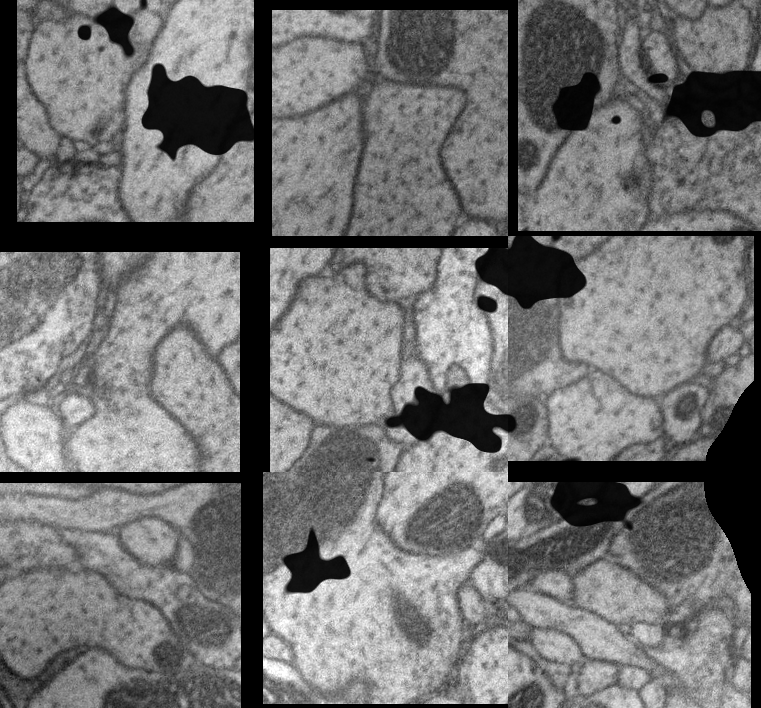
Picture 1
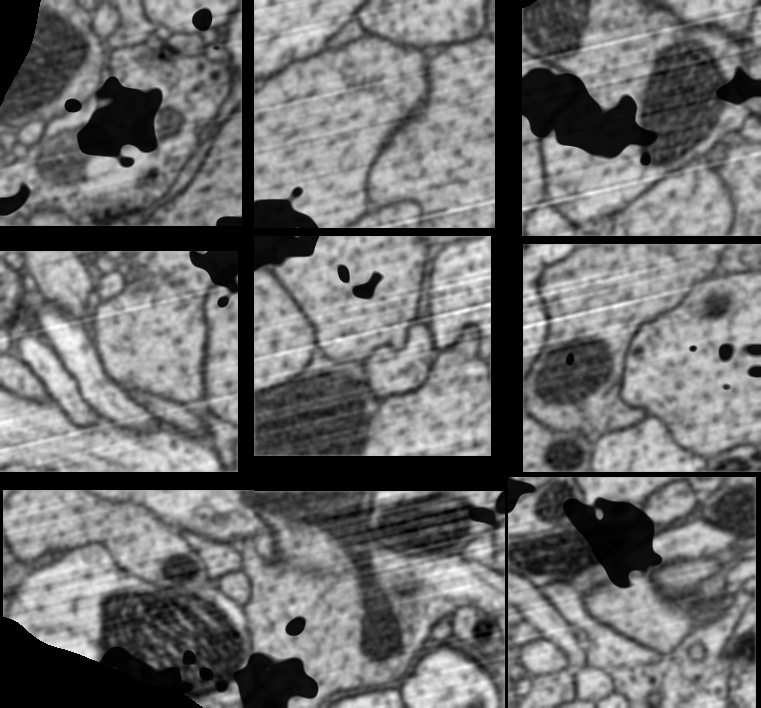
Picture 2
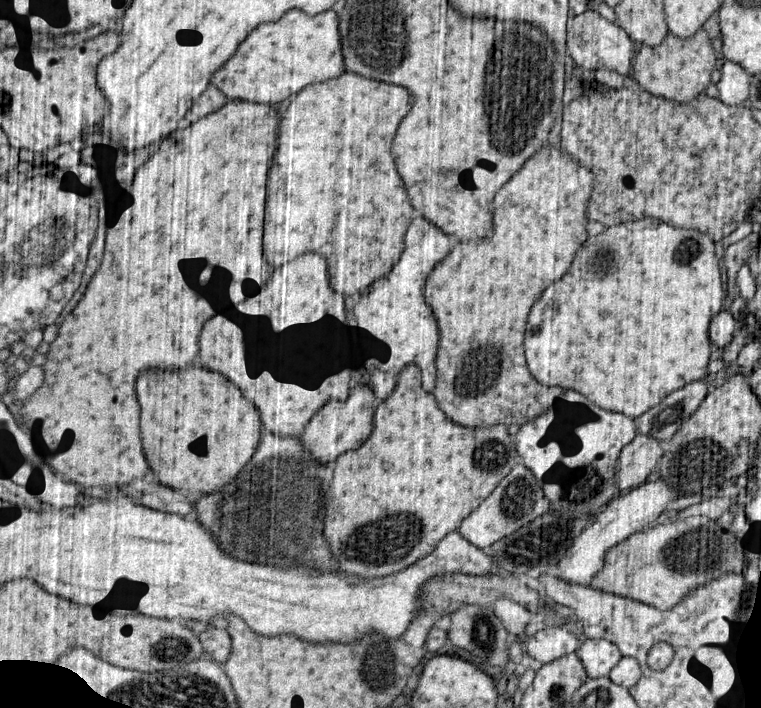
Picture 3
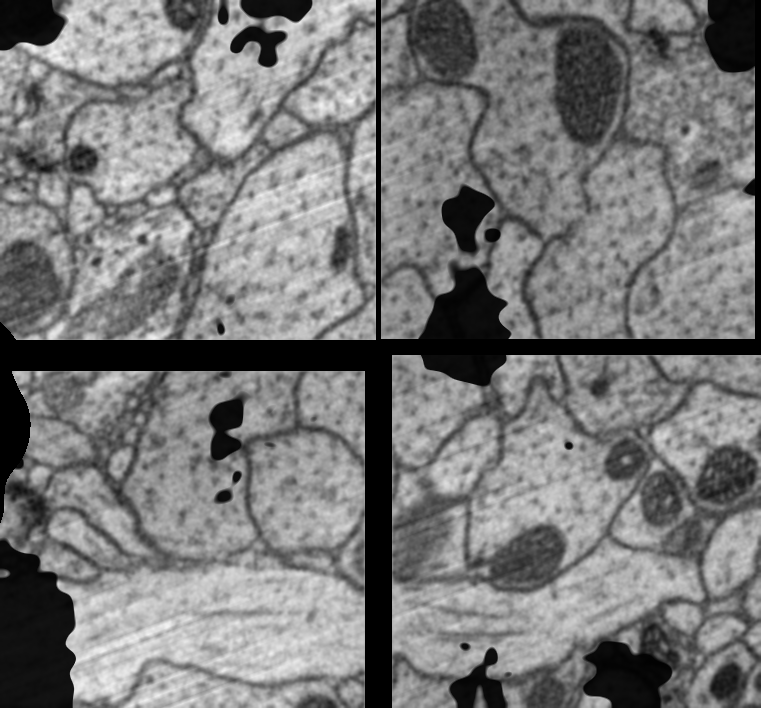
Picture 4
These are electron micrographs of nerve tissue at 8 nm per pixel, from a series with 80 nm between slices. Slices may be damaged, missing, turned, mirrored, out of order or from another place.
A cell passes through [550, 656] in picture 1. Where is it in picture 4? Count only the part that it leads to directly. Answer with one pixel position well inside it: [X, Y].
[720, 630]

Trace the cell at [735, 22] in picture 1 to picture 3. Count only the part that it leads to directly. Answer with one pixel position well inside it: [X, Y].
[679, 71]

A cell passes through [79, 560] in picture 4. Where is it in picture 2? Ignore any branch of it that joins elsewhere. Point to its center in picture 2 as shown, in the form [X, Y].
[8, 371]

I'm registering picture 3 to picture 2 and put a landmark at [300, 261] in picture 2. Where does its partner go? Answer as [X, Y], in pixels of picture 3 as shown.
[225, 341]

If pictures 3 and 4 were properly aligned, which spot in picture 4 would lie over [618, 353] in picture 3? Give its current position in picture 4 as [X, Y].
[722, 319]

